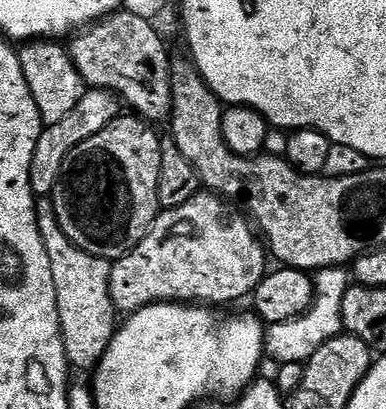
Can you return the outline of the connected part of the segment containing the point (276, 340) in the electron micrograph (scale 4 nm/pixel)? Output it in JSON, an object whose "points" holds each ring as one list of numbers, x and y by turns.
{"points":[[331,269,317,272,314,279,314,304,300,317,283,323,271,323,266,327,265,354,275,359,275,364,301,363,305,364,328,341,343,334,342,302,347,287,351,286,352,279,345,270]]}

